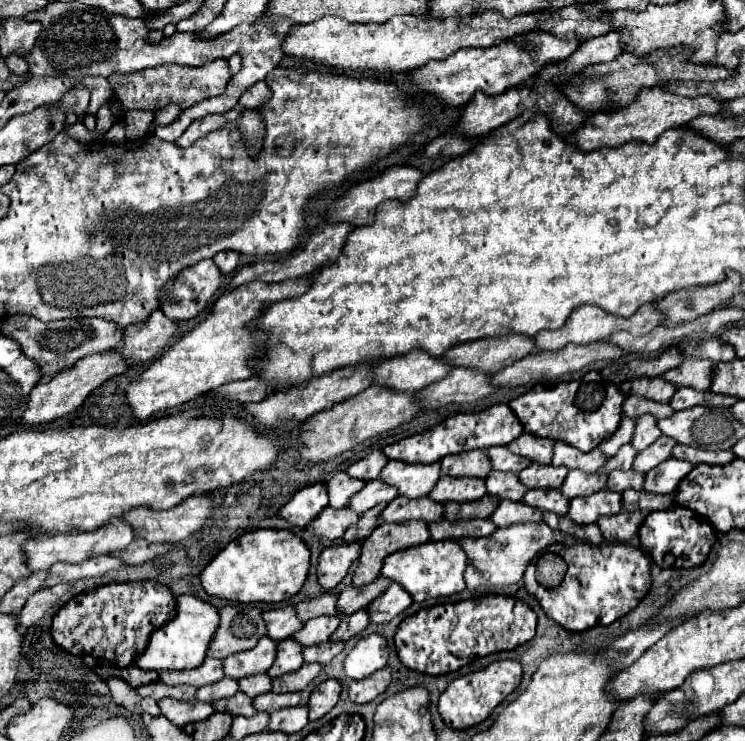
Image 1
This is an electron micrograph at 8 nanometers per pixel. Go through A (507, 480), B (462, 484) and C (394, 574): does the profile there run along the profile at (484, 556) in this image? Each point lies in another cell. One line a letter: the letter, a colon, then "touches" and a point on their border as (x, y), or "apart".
A: apart
B: apart
C: touches (466, 565)

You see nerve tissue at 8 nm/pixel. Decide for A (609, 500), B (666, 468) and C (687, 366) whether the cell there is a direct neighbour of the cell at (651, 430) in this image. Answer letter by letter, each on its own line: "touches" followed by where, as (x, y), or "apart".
A: apart
B: apart
C: apart

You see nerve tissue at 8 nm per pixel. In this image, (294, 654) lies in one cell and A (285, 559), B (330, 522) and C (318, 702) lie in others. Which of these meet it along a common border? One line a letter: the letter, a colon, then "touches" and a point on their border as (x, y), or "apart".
A: apart
B: apart
C: apart

